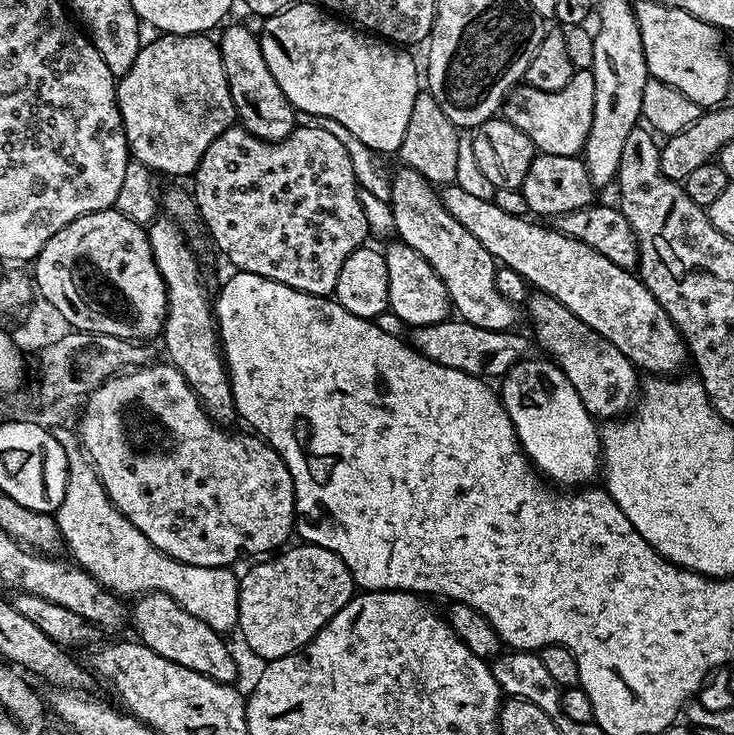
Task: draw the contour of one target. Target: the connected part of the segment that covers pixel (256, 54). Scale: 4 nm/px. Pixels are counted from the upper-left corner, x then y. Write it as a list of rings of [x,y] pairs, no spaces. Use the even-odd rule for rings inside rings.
[[[232,24],[218,36],[218,47],[230,86],[230,98],[236,107],[236,120],[247,132],[263,140],[281,140],[290,135],[298,127],[298,113],[286,94],[282,94],[282,86],[274,82],[270,66],[266,66],[259,35],[244,24]]]

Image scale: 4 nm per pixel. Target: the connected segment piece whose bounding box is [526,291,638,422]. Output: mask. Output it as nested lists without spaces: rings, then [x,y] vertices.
[[[533,291],[526,300],[527,308],[537,342],[549,352],[545,353],[551,357],[556,367],[566,374],[582,406],[586,406],[593,418],[604,422],[623,417],[633,407],[638,396],[636,365],[628,361],[618,346],[606,342],[606,338],[593,332],[590,326],[586,326],[586,322],[570,314],[570,310],[566,310],[558,298],[550,298],[550,294],[545,292]]]

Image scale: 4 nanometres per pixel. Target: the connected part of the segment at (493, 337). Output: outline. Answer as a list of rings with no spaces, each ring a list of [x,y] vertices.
[[[449,318],[421,328],[411,329],[410,343],[421,356],[426,356],[448,369],[462,370],[471,376],[502,378],[517,363],[528,355],[528,340],[517,330],[486,330],[471,325],[459,318]]]

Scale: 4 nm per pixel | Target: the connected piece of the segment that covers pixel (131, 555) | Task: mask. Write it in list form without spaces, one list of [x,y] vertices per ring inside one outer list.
[[[73,446],[73,448],[67,449],[67,453],[68,481],[66,482],[66,494],[54,515],[56,525],[60,527],[63,543],[66,548],[72,551],[73,557],[71,556],[71,559],[84,571],[92,573],[98,583],[113,593],[161,592],[170,598],[174,598],[174,602],[178,602],[178,606],[190,610],[190,614],[194,614],[194,618],[202,618],[202,622],[206,622],[214,631],[221,634],[228,634],[231,628],[233,631],[240,623],[240,581],[237,573],[232,573],[231,567],[207,568],[206,566],[183,564],[174,558],[170,558],[162,550],[155,548],[150,542],[150,538],[146,538],[146,534],[142,534],[142,530],[138,530],[138,526],[134,526],[134,522],[130,522],[112,505],[112,500],[106,494],[98,474],[92,468],[92,463],[88,461],[83,449]]]

